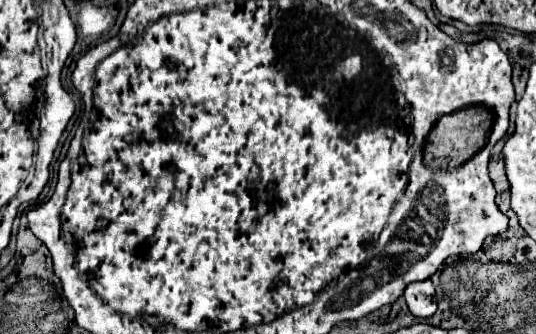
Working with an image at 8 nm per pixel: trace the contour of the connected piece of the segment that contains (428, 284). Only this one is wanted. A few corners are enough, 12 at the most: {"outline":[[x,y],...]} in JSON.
{"outline":[[432,280],[412,282],[404,290],[406,304],[416,318],[436,312]]}

